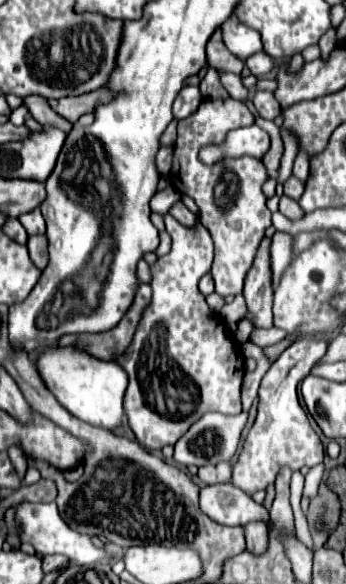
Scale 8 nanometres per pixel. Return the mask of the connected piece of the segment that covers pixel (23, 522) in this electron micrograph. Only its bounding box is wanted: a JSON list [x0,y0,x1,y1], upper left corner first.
[16,503,108,565]

